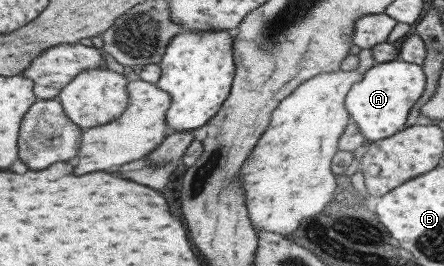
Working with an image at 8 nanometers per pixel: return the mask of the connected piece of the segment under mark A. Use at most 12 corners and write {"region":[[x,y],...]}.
{"region":[[376,63],[345,109],[373,142],[402,131],[425,89],[422,66]]}

